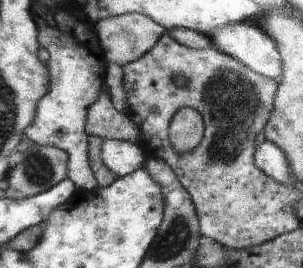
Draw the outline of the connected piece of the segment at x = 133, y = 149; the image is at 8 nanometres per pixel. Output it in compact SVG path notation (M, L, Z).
M104 139L101 146L103 163L117 178L132 174L144 164L146 150L141 145L118 139Z

